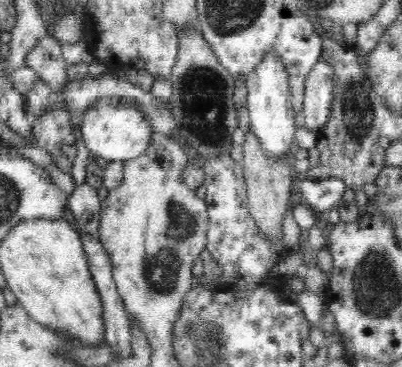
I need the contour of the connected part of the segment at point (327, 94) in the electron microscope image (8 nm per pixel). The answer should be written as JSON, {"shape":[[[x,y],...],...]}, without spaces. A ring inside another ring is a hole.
{"shape":[[[322,57],[308,73],[301,111],[304,115],[305,128],[319,131],[327,123],[334,94],[333,78],[332,65]]]}

